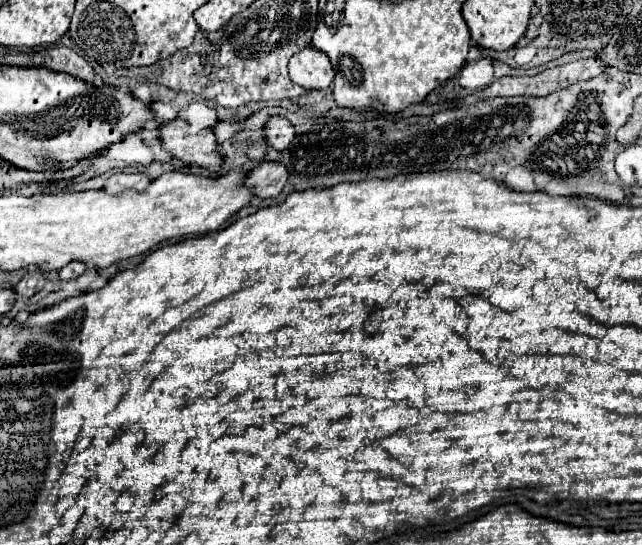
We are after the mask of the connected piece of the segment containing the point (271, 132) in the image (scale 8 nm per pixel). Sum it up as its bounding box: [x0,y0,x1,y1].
[264,116,294,150]

